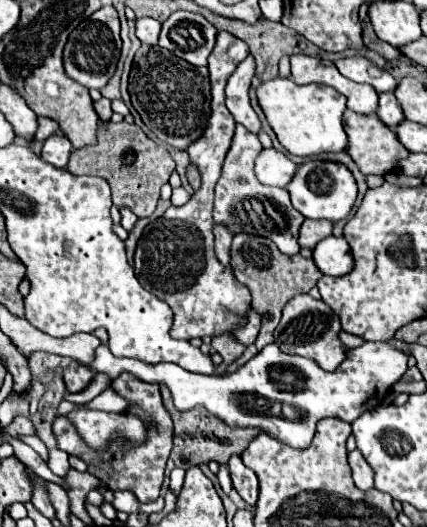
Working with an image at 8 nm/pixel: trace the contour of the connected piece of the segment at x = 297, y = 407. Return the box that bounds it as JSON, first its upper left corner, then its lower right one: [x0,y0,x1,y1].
[90,343,408,449]

